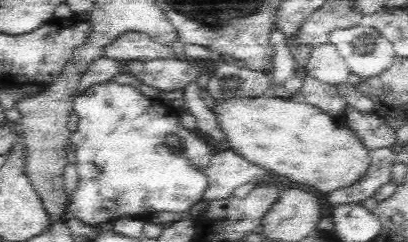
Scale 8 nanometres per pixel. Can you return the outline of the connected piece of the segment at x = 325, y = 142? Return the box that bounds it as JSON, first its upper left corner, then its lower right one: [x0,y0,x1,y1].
[213,96,371,194]

